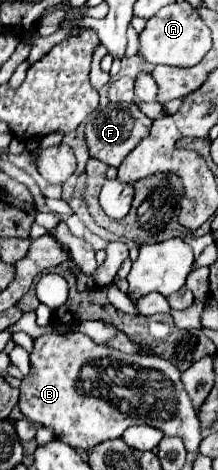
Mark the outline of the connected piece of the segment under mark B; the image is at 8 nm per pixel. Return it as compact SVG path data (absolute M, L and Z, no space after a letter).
M57 331L45 333L35 339L31 351L31 373L23 377L19 385L19 409L35 425L51 427L55 437L63 439L73 449L91 449L99 443L119 439L123 431L131 425L153 425L165 435L177 435L183 439L187 451L197 453L201 443L199 419L193 409L193 403L181 383L181 371L169 361L143 355L127 355L105 345L97 345L91 337L73 331L61 335Z

